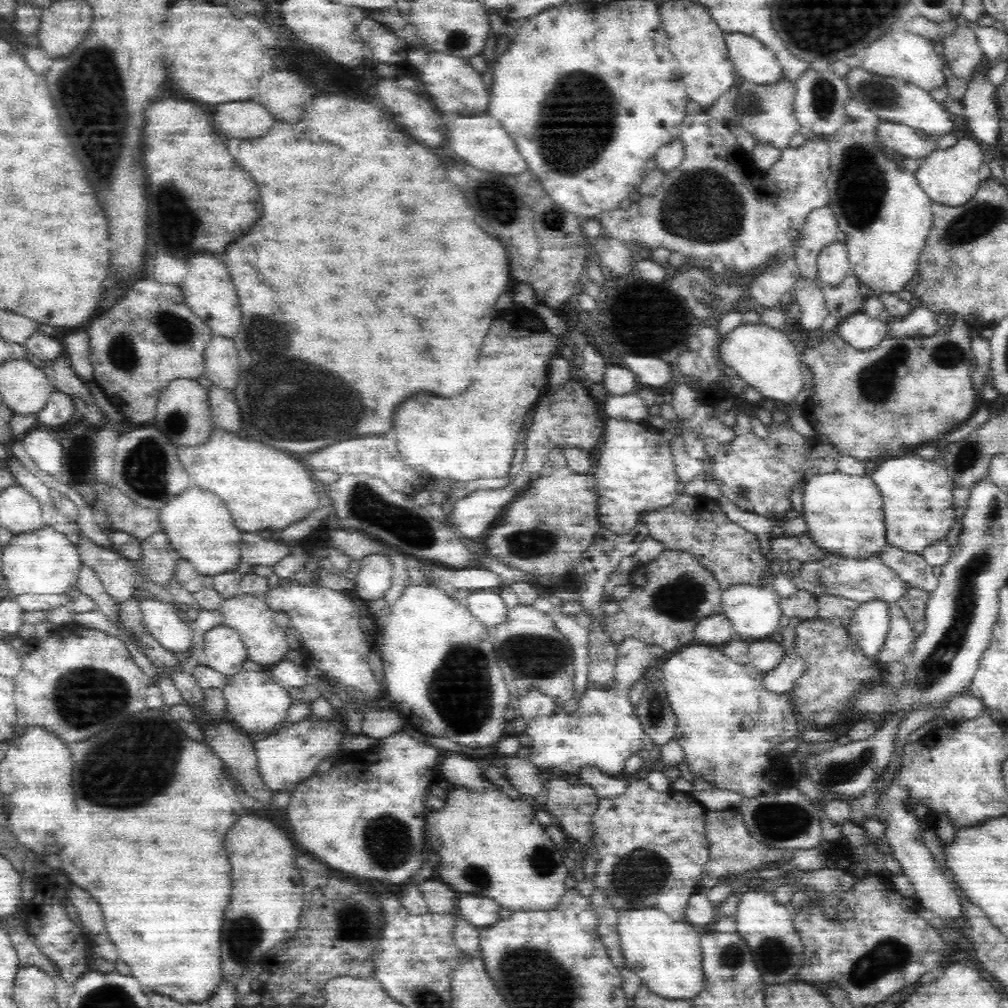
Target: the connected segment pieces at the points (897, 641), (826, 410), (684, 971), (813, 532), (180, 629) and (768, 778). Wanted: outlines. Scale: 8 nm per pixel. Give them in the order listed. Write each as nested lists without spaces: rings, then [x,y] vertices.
[[[886,603],[888,609],[889,633],[884,650],[876,660],[891,662],[908,656],[918,636],[914,636],[914,622],[908,618],[903,608],[896,603]]]
[[[959,318],[948,332],[935,335],[898,334],[872,348],[856,348],[845,338],[830,336],[804,353],[814,373],[814,396],[802,406],[817,434],[828,437],[839,453],[855,458],[875,456],[882,446],[936,442],[954,431],[977,410],[970,386],[971,337],[968,324]]]
[[[644,905],[641,908],[616,909],[616,934],[620,949],[624,955],[624,966],[634,971],[641,982],[645,982],[652,992],[657,992],[668,998],[690,998],[702,988],[700,972],[702,934],[694,930],[692,923],[673,920],[664,910],[656,905]]]
[[[832,472],[814,474],[801,488],[803,533],[813,547],[825,555],[838,555],[849,559],[864,560],[883,550],[884,525],[880,520],[880,497],[872,480],[866,476],[847,476]]]
[[[155,598],[144,599],[142,610],[152,634],[174,652],[190,652],[194,644],[194,630],[191,621],[180,618],[174,609]]]
[[[696,641],[688,645],[683,645],[678,653],[673,654],[662,664],[660,670],[660,675],[664,678],[664,685],[666,685],[666,692],[669,694],[669,701],[677,718],[674,736],[683,748],[681,767],[684,768],[690,778],[706,780],[706,782],[710,782],[712,788],[732,790],[732,792],[738,792],[740,796],[744,797],[770,796],[780,791],[796,789],[798,779],[804,772],[800,767],[791,764],[792,756],[790,756],[790,758],[780,758],[780,756],[778,756],[778,744],[784,744],[784,742],[790,742],[790,740],[799,740],[800,736],[802,736],[803,725],[796,711],[796,706],[793,703],[792,693],[788,691],[776,692],[775,690],[768,689],[768,685],[764,684],[764,682],[766,682],[764,674],[757,668],[754,668],[752,663],[740,664],[728,658],[723,652],[720,652],[718,648],[716,644],[704,644]]]

